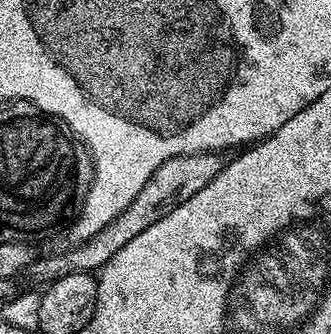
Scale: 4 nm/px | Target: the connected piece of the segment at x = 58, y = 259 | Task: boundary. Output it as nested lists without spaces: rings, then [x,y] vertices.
[[[216,152],[205,154],[183,154],[170,158],[165,164],[154,171],[152,177],[145,183],[137,197],[100,233],[86,239],[83,243],[72,244],[71,248],[36,256],[30,264],[33,266],[33,287],[48,287],[62,277],[72,276],[73,273],[95,273],[112,259],[122,246],[133,241],[142,230],[159,221],[165,213],[171,211],[177,204],[184,203],[194,193],[199,193],[223,168],[224,158]]]

